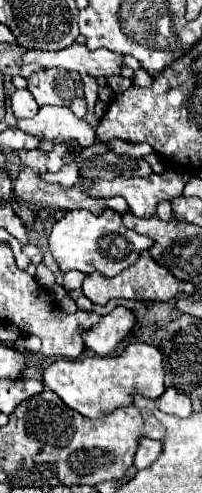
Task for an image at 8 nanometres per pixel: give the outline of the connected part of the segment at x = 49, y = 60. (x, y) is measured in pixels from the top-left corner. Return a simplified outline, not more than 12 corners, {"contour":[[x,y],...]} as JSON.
{"contour":[[73,43],[29,51],[25,63],[63,67],[93,77],[119,75],[123,55]]}

